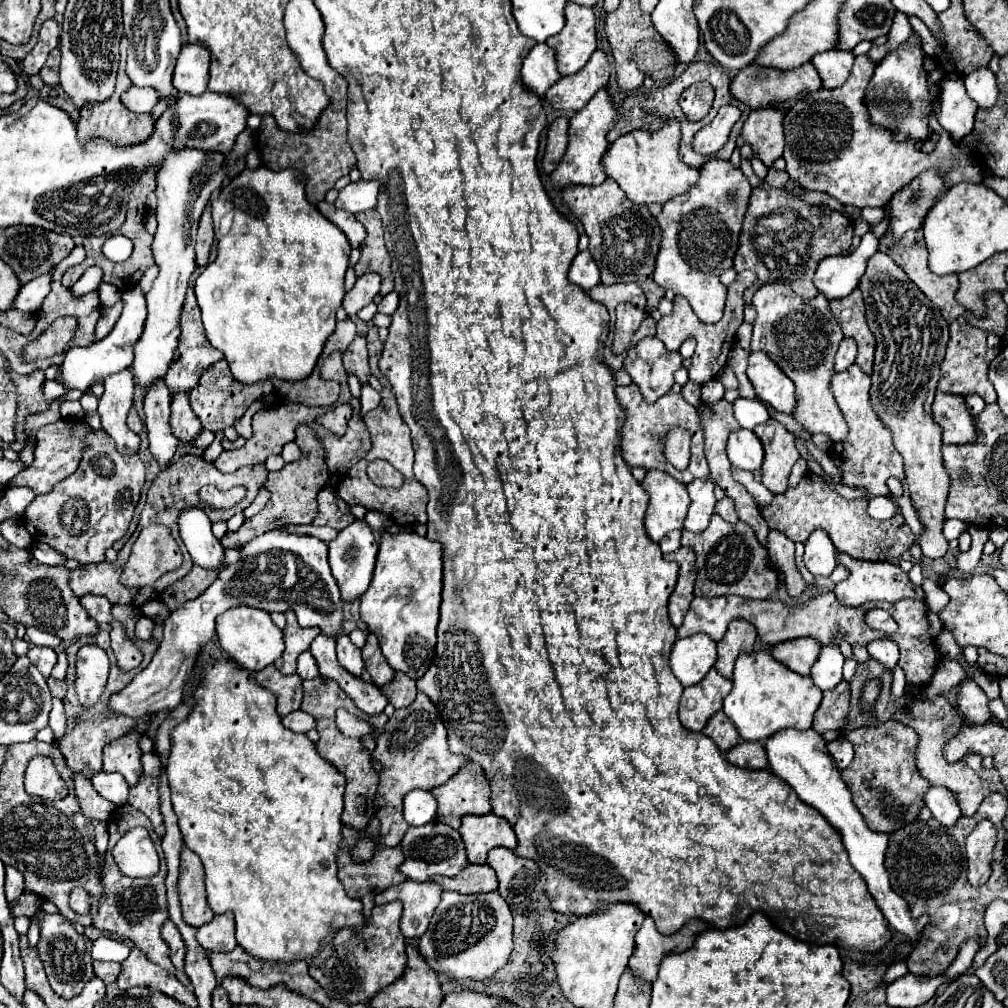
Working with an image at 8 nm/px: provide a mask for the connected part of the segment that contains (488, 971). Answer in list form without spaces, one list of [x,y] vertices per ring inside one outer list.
[[[442,892],[442,902],[434,910],[432,922],[418,942],[418,950],[428,962],[428,966],[432,966],[432,970],[436,970],[438,974],[450,976],[454,980],[476,982],[490,978],[492,974],[496,974],[496,970],[500,970],[508,962],[508,956],[512,952],[512,914],[506,900],[498,892],[472,896],[464,896],[458,892]]]

